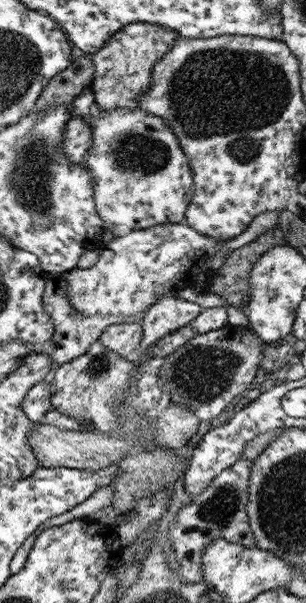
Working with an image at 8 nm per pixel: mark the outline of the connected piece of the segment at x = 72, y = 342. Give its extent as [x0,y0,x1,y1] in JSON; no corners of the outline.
[38,272,144,368]

